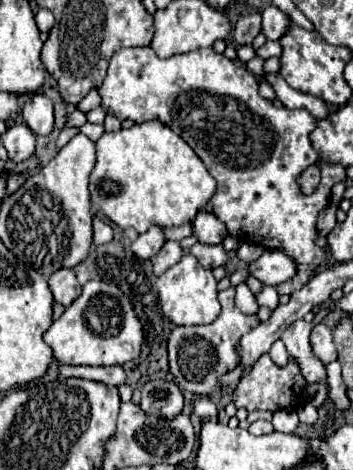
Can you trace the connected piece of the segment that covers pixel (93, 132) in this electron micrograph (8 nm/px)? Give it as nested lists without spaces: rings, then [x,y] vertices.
[[[86,122],[84,126],[80,126],[80,132],[96,142],[104,134],[104,126],[102,124],[90,124],[90,122]]]

